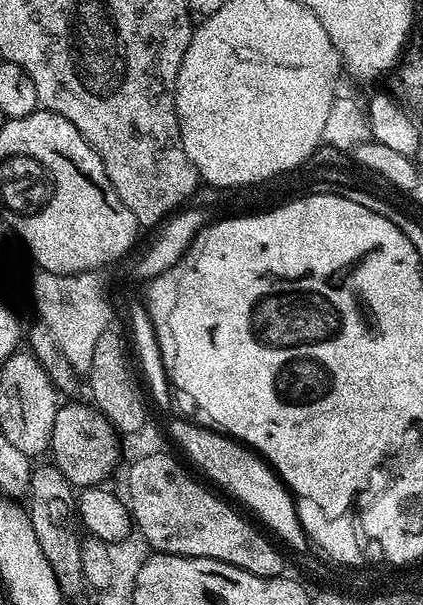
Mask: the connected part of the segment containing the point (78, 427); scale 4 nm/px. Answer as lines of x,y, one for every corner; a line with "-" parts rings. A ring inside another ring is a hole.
72,403
59,406
50,438
50,457
71,485
85,489
99,486
118,461
117,434
96,407

